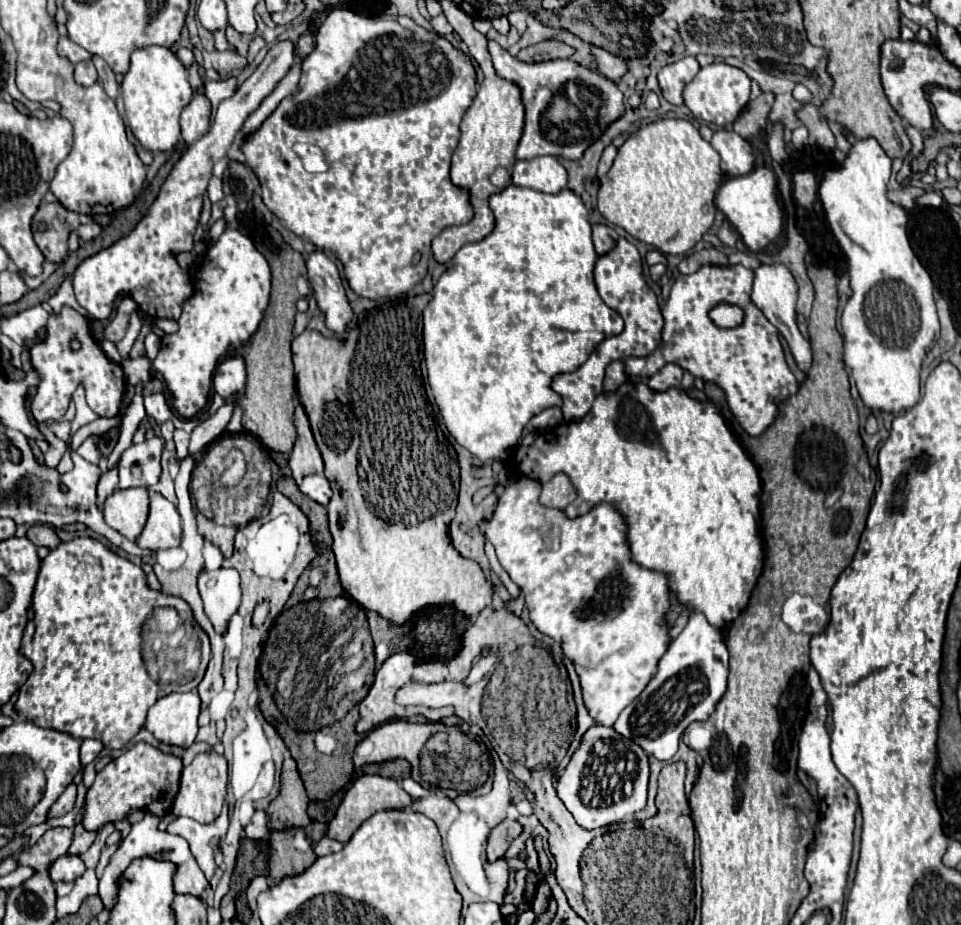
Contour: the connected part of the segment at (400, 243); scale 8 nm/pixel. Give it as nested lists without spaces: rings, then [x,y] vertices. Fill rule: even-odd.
[[[337,8],[337,10],[331,10],[329,16],[325,18],[325,22],[319,26],[315,40],[317,40],[315,50],[301,64],[301,80],[299,80],[297,92],[283,98],[281,104],[277,106],[277,110],[263,124],[253,134],[249,134],[249,138],[241,140],[239,150],[245,154],[247,164],[253,168],[253,172],[257,174],[257,178],[261,182],[263,204],[295,236],[299,236],[307,242],[313,242],[321,250],[333,252],[343,262],[345,278],[347,278],[347,282],[355,294],[359,294],[363,298],[371,298],[371,300],[405,294],[427,274],[427,262],[431,258],[431,240],[443,228],[455,226],[455,224],[467,224],[473,218],[473,208],[469,204],[467,192],[453,186],[449,180],[449,160],[451,160],[451,154],[459,142],[461,118],[477,94],[475,68],[473,68],[473,64],[469,64],[469,56],[463,54],[461,50],[457,50],[445,36],[439,36],[439,34],[429,32],[425,28],[421,28],[421,34],[413,32],[413,30],[405,30],[405,26],[401,26],[397,22],[397,16],[369,18],[369,16],[355,14],[347,8]],[[297,140],[319,146],[325,152],[327,160],[333,164],[333,168],[329,172],[323,172],[323,174],[307,174],[301,168],[299,158],[291,150],[291,144]],[[415,254],[419,254],[419,262],[411,264]]]

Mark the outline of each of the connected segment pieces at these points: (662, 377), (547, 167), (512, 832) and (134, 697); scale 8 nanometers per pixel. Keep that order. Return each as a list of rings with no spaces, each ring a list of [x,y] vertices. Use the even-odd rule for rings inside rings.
[[[665,364],[657,374],[653,374],[647,384],[657,390],[657,392],[663,392],[667,388],[673,388],[673,386],[681,386],[681,378],[683,378],[683,370],[681,366],[677,364]]]
[[[537,156],[531,160],[517,160],[511,172],[515,186],[527,186],[539,192],[555,194],[567,188],[567,170],[555,156]]]
[[[503,820],[499,826],[495,826],[489,834],[489,846],[487,846],[487,860],[495,862],[497,858],[503,858],[509,844],[523,832],[523,826],[517,820]]]
[[[73,538],[71,542],[65,544],[61,542],[59,548],[51,550],[51,554],[41,562],[41,570],[33,592],[33,610],[35,610],[35,620],[29,620],[24,630],[21,652],[33,662],[35,668],[27,684],[21,686],[15,708],[41,728],[53,728],[81,740],[97,738],[107,748],[123,748],[145,724],[149,706],[153,706],[161,696],[167,696],[171,692],[193,690],[201,680],[199,676],[203,668],[199,670],[195,680],[191,678],[198,670],[201,659],[199,634],[202,629],[196,623],[192,623],[192,628],[197,628],[196,630],[189,629],[191,627],[183,622],[183,620],[191,620],[191,608],[187,606],[187,602],[177,596],[163,596],[161,592],[151,590],[139,566],[135,566],[127,558],[117,556],[115,552],[111,552],[109,548],[105,548],[101,542],[93,538]],[[149,620],[161,622],[169,632],[167,634],[169,644],[163,648],[167,650],[163,652],[163,662],[167,662],[167,668],[163,672],[165,678],[160,682],[165,684],[161,692],[159,692],[159,684],[155,682],[157,680],[151,680],[145,670],[145,660],[147,662],[157,660],[157,654],[151,646],[155,644],[155,640],[159,640],[155,630],[159,626],[149,628],[147,626]]]

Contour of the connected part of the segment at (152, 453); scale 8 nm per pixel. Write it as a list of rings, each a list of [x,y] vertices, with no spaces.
[[[153,436],[141,444],[131,444],[119,462],[119,486],[117,488],[149,488],[153,484],[157,484],[159,474],[161,474],[161,452],[163,452],[163,438],[161,436]]]

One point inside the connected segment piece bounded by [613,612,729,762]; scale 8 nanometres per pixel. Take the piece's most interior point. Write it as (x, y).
(692, 676)

